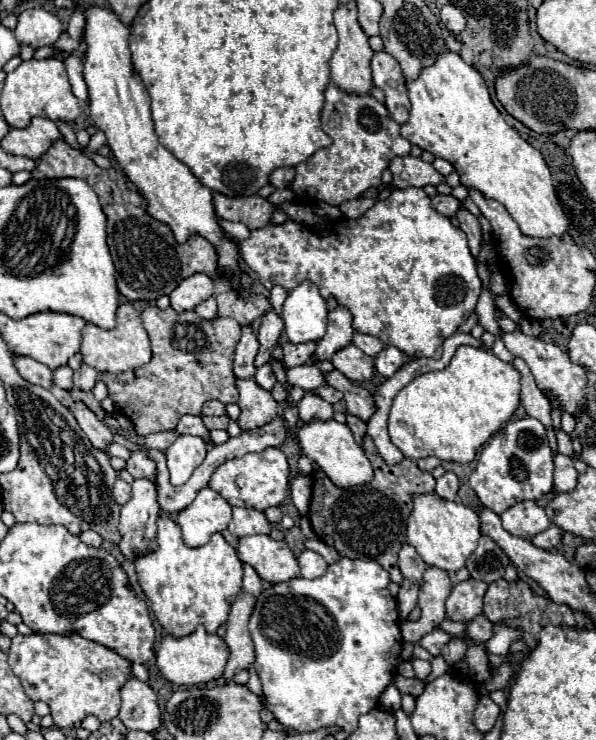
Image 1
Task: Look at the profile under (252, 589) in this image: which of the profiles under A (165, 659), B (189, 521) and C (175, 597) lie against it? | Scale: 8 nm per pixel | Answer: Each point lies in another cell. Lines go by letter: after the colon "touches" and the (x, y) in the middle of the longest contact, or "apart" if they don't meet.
A: touches (227, 656)
B: apart
C: touches (237, 594)

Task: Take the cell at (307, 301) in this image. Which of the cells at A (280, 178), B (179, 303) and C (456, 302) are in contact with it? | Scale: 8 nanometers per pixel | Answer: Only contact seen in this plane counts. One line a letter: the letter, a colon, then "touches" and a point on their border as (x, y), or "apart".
A: apart
B: apart
C: touches (313, 283)

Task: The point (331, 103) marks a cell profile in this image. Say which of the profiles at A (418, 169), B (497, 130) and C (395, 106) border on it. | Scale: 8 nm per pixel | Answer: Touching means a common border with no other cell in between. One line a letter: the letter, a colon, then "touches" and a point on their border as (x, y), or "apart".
A: touches (394, 157)
B: touches (404, 137)
C: touches (391, 114)

